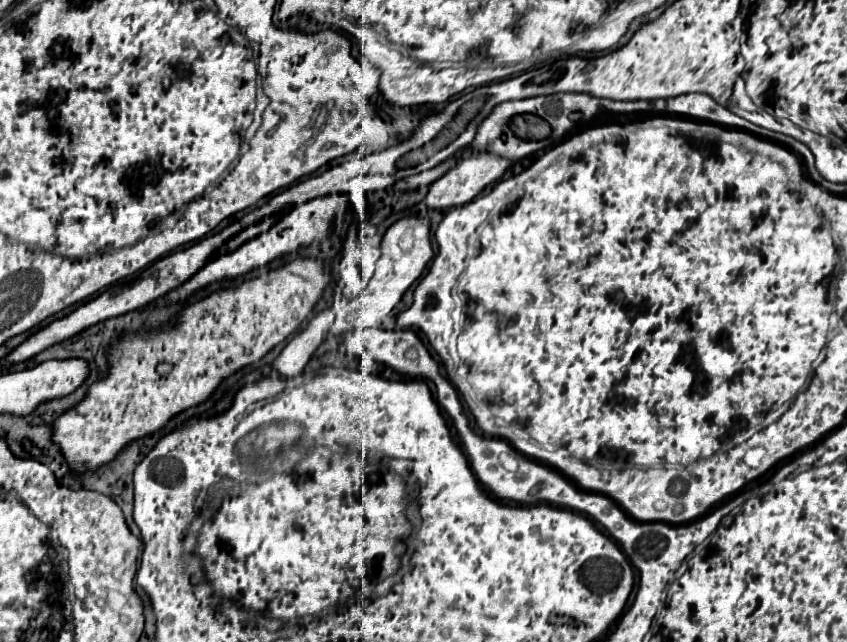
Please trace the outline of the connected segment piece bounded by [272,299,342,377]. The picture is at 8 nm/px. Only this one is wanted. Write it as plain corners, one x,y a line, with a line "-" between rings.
336,299
336,303
332,303
332,307
328,307
326,311
318,313
304,331
300,331
286,347
284,351
276,357
274,361
274,371
282,377
296,377
304,371
306,363
310,361
312,353
316,351
316,347
324,341
324,335
332,323
332,315
334,315
334,305
340,305
342,299

